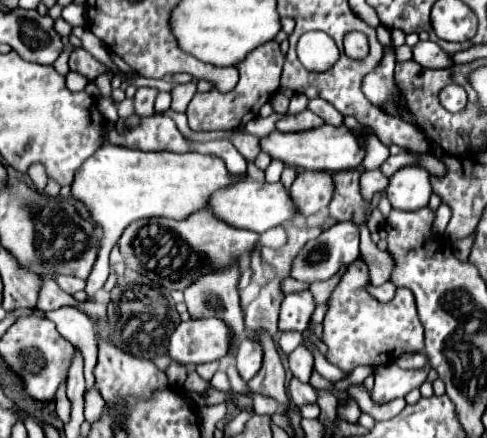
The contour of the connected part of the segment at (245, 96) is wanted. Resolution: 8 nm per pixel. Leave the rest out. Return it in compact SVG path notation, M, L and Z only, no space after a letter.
M276 41L264 43L250 51L247 57L236 65L239 79L236 87L228 93L220 93L218 89L210 89L208 93L196 93L186 109L188 125L192 131L232 131L238 125L248 123L250 119L258 117L258 111L264 103L280 87L280 73L282 73L282 51Z

